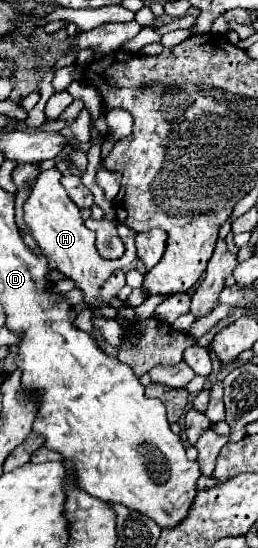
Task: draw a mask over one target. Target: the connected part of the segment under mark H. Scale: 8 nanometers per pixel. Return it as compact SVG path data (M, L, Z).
M52 167L48 171L42 171L36 179L28 181L26 189L28 189L28 199L24 203L24 223L30 229L32 237L36 239L38 247L44 251L44 255L50 259L50 265L64 273L66 277L76 281L76 287L80 287L84 291L84 301L92 307L92 309L100 309L100 313L104 317L116 317L118 311L106 303L102 303L98 289L100 285L116 271L116 269L124 269L126 265L130 265L137 258L134 238L136 232L132 231L126 225L120 224L117 227L118 236L124 244L127 244L127 250L124 257L116 259L116 261L108 261L102 259L94 247L94 235L90 229L86 229L82 217L80 217L80 209L72 203L72 199L68 197L68 193L64 191L62 183L62 173Z

